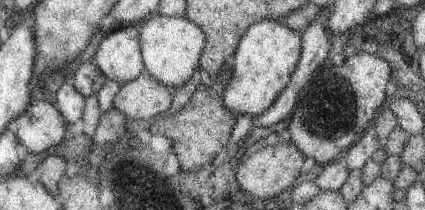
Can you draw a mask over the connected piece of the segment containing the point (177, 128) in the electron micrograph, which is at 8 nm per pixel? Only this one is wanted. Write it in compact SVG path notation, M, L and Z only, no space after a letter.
M229 57L227 62L219 69L215 76L211 77L209 86L199 85L193 92L189 102L183 107L183 110L175 114L162 114L151 124L151 134L163 136L171 140L172 153L177 157L181 170L191 170L199 168L201 164L207 165L207 162L228 144L231 128L235 124L237 115L223 108L221 94L227 81L231 78L233 57Z

